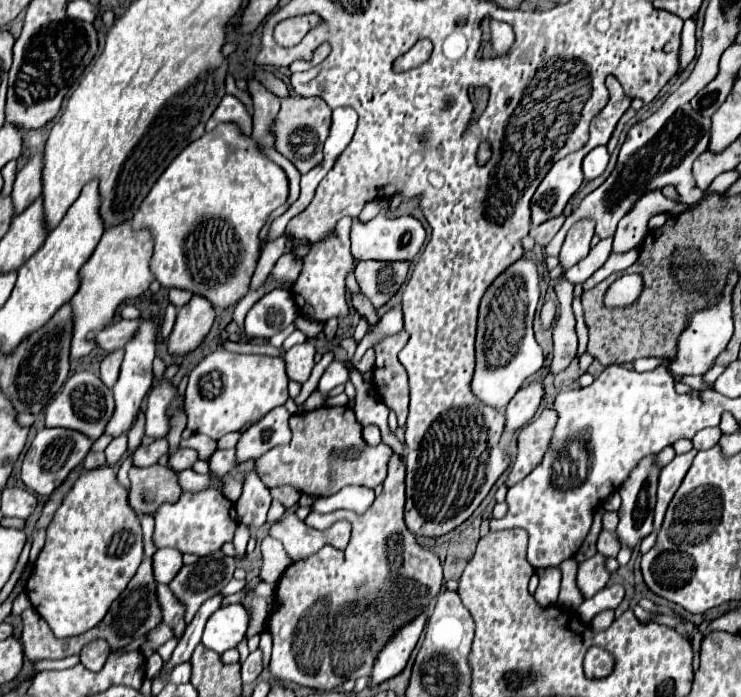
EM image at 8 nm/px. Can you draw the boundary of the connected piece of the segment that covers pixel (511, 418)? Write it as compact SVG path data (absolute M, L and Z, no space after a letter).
M529 383L527 387L521 387L505 409L505 419L507 419L505 431L517 431L519 427L523 427L535 415L541 397L543 397L541 383Z

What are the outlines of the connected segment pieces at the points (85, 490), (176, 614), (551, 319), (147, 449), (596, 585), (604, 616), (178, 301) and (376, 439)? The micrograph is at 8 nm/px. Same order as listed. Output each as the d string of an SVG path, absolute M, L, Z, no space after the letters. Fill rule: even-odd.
M105 465L93 471L83 471L75 481L75 487L63 499L51 525L47 527L47 541L39 553L29 581L25 585L27 597L33 609L47 621L57 637L81 635L95 627L111 607L111 603L121 595L131 577L135 575L143 557L143 537L141 523L127 503L127 491L117 483L115 471Z
M157 583L157 601L161 607L161 623L169 625L179 639L183 635L183 607L173 599L173 593L169 591L169 583Z
M545 301L543 309L541 309L541 317L547 317L547 325L543 325L543 329L551 329L557 317L557 305L553 301Z
M157 439L153 441L151 445L141 445L137 451L135 451L135 457L133 457L133 465L137 467L149 467L149 465L155 465L159 461L161 455L167 455L169 453L169 443L167 439Z
M593 555L591 559L579 563L579 573L577 573L577 585L585 599L593 597L597 591L605 587L609 581L609 571L605 569L605 557L603 555Z
M605 610L597 614L590 625L594 632L600 632L607 629L615 619L614 610Z
M169 289L169 301L175 305L175 307L183 307L189 299L191 299L193 293L185 291L185 289Z
M367 425L363 427L363 439L369 443L369 445L377 445L381 443L381 431L377 425Z

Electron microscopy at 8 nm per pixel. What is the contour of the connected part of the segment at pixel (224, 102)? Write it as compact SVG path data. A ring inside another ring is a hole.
M225 93L225 97L217 105L217 109L213 111L213 115L207 123L207 131L215 129L219 123L227 123L227 121L237 121L241 131L245 135L251 135L251 115L247 113L243 101L237 99L235 95L229 95L229 93Z

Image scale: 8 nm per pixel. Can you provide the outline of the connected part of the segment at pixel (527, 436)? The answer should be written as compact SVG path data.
M543 409L543 413L527 423L521 433L519 433L519 449L517 449L517 459L511 467L507 487L519 483L523 477L527 477L545 457L549 451L553 431L557 425L557 411L555 409Z

